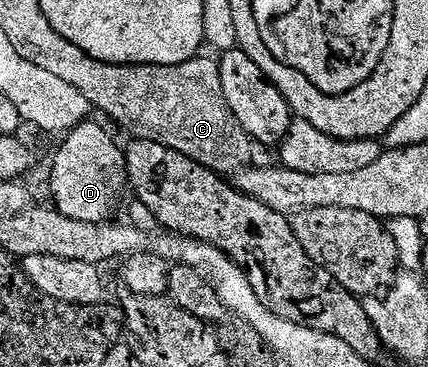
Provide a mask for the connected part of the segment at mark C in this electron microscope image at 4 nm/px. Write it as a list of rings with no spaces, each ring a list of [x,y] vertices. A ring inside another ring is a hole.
[[[50,31],[44,39],[56,51],[54,69],[50,70],[50,75],[58,75],[58,79],[70,83],[70,87],[78,87],[78,91],[82,91],[82,95],[86,95],[92,104],[93,110],[101,109],[110,120],[117,121],[129,133],[129,138],[162,143],[162,147],[170,147],[221,175],[235,175],[253,164],[254,142],[236,122],[236,116],[230,111],[230,103],[226,103],[220,67],[213,58],[211,61],[205,55],[197,55],[177,65],[115,65],[94,59],[86,51],[74,47],[74,43],[62,39],[58,31]]]

